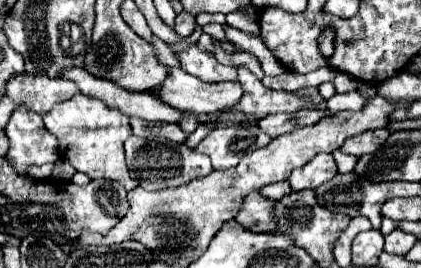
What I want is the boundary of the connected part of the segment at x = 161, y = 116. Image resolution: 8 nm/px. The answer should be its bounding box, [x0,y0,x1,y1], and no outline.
[60,67,184,123]

